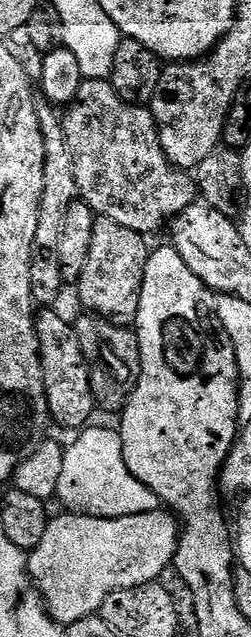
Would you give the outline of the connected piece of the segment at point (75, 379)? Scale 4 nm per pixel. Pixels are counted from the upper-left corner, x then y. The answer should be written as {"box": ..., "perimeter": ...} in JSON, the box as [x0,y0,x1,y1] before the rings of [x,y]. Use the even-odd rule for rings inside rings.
{"box":[35,308,97,432],"perimeter":[[[55,308],[44,309],[47,311],[44,314],[42,311],[35,320],[39,337],[39,355],[45,376],[47,412],[54,425],[56,422],[67,430],[79,432],[92,421],[91,413],[97,410],[91,387],[91,369],[87,366],[85,356],[81,352],[81,344],[75,334],[74,325],[70,321],[66,322],[57,311],[51,309]]]}

